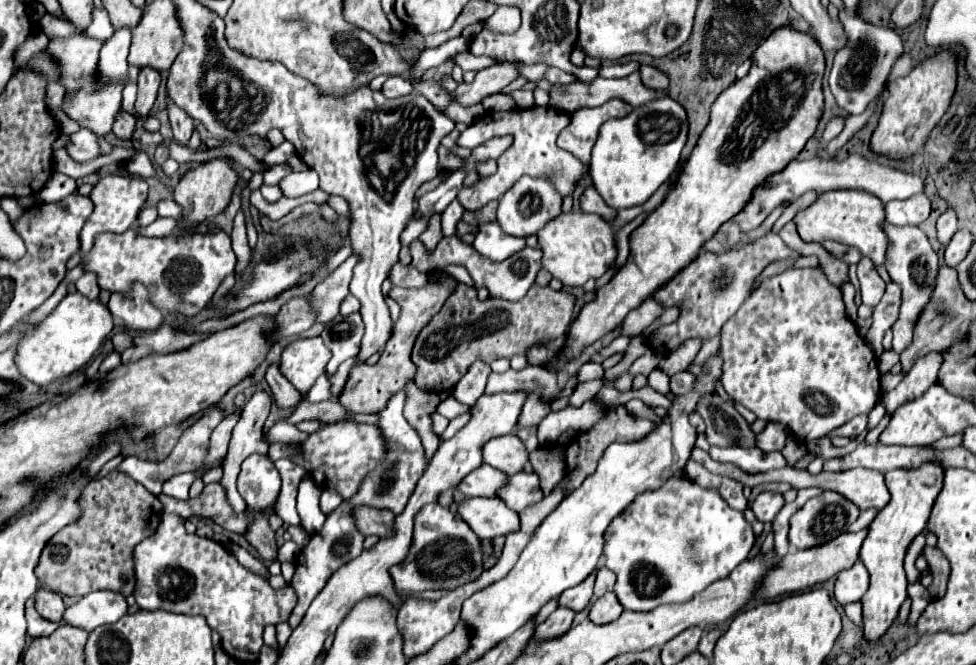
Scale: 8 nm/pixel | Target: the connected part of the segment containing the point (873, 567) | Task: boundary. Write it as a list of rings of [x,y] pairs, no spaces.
[[[924,464],[914,470],[900,468],[886,474],[886,484],[892,494],[892,500],[888,502],[888,506],[884,506],[878,512],[878,516],[870,524],[868,538],[864,540],[860,550],[860,560],[870,572],[870,588],[862,596],[864,638],[868,642],[878,642],[888,632],[888,628],[898,616],[900,606],[908,598],[908,592],[906,592],[908,580],[902,568],[904,554],[908,544],[926,528],[932,504],[942,488],[942,478],[944,478],[944,470],[938,464]]]

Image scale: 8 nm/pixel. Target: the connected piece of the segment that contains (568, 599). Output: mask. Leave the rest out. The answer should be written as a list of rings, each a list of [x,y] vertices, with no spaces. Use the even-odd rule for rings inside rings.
[[[592,572],[582,584],[578,584],[578,586],[574,586],[574,588],[568,588],[568,590],[558,598],[558,606],[560,606],[560,608],[570,608],[570,610],[576,612],[576,614],[582,612],[582,610],[588,606],[590,598],[592,598],[594,576],[596,576],[596,572]]]

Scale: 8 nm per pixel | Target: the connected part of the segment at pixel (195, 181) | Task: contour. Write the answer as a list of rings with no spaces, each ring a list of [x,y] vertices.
[[[214,158],[204,164],[198,164],[194,170],[188,170],[174,188],[174,200],[184,208],[184,218],[178,222],[182,226],[192,228],[202,220],[214,218],[228,206],[236,184],[238,184],[238,172],[230,158]]]

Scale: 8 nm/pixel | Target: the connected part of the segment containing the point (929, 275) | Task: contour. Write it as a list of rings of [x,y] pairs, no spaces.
[[[884,222],[884,230],[888,234],[890,246],[888,246],[888,256],[886,256],[886,270],[892,278],[892,282],[900,284],[902,288],[902,306],[900,306],[900,318],[892,326],[894,340],[892,340],[892,350],[900,354],[912,344],[914,338],[914,328],[916,320],[920,318],[920,312],[926,308],[932,288],[936,286],[936,276],[938,276],[938,254],[934,252],[928,236],[918,228],[918,226],[894,226]]]

